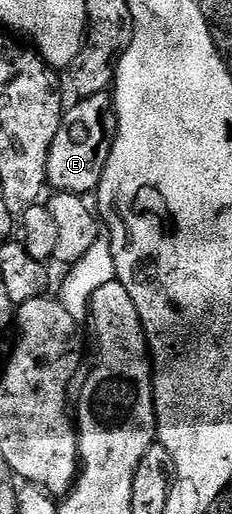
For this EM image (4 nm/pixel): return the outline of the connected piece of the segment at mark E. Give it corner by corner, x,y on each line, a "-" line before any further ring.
109,93
96,94
87,98
79,98
74,107
67,109
62,116
62,123
56,132
55,139
48,152
46,164
46,181
51,191
60,194
77,194
79,196
93,195
98,189
114,136
118,133
118,117
114,115
114,100

